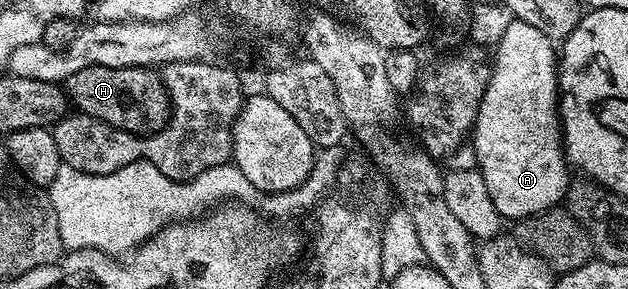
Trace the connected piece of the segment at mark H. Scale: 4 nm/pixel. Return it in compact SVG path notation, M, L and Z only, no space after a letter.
M145 66L81 68L65 81L65 93L76 111L93 116L118 130L140 136L160 131L171 119L171 98L162 77Z

